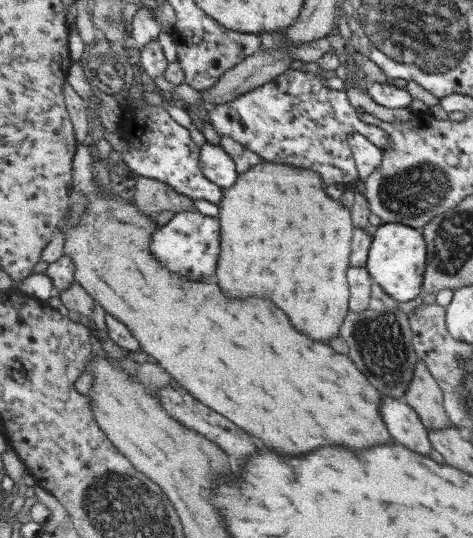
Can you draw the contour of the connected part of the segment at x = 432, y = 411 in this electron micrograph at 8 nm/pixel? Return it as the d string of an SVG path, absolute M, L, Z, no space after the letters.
M419 359L415 370L412 385L404 395L405 401L419 413L428 431L454 427L445 410L443 388L432 376L431 368Z

